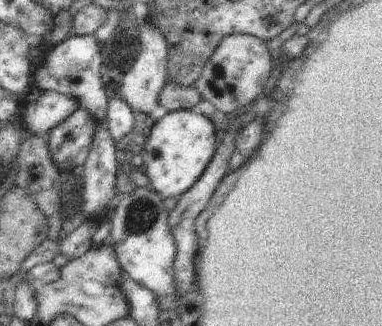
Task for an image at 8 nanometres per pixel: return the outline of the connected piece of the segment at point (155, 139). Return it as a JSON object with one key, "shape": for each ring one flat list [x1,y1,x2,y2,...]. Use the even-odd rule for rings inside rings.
{"shape":[[190,110,169,112,157,120,142,151,144,173,150,190,167,198,180,198,203,175,219,143,207,116]]}

